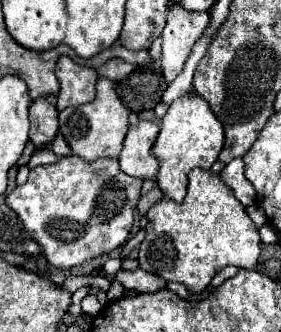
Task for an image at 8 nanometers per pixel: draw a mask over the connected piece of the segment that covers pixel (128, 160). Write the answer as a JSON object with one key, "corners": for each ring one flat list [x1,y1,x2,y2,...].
{"corners":[[133,121,123,141,123,151,119,155,121,169,137,179,157,181,159,159,151,153,157,139,159,125,153,121]]}

